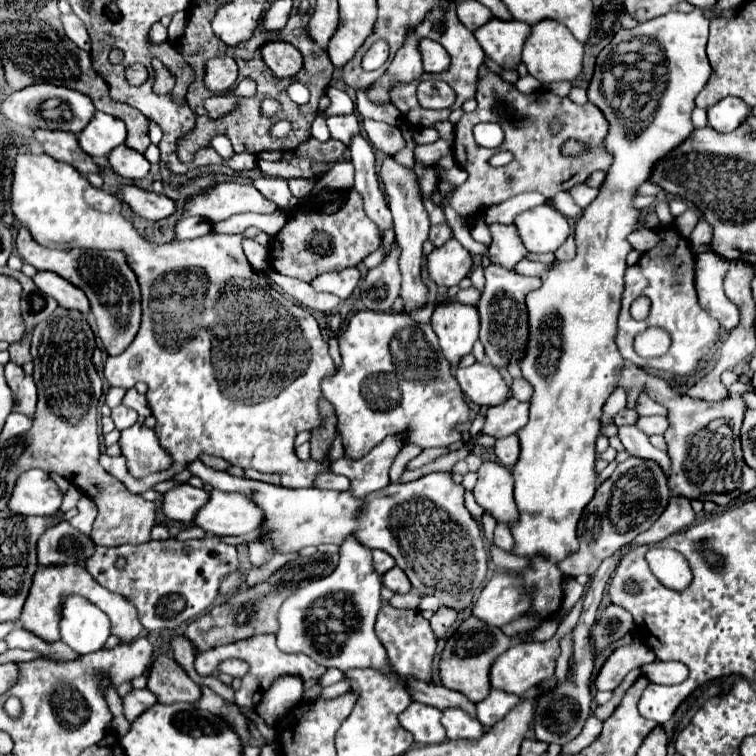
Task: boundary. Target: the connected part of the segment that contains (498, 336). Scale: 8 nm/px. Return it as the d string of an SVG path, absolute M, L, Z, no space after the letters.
M490 264L484 272L486 276L486 288L478 302L480 312L480 342L484 344L486 358L492 366L506 368L508 362L518 362L526 350L526 304L524 298L528 292L536 290L542 280L540 278L528 278L520 276L514 270L506 270L502 266Z

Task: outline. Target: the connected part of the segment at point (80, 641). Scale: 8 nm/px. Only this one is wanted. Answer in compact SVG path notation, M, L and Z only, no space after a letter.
M70 596L62 610L62 642L76 654L88 654L104 648L110 636L108 616L82 596Z

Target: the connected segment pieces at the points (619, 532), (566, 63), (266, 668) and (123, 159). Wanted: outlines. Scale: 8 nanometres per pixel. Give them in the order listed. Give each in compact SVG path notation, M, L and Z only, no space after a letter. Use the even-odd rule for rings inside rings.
M630 456L628 460L620 462L618 468L612 472L612 476L596 488L594 498L584 508L582 518L578 522L580 546L572 556L564 558L558 564L560 572L564 576L572 576L572 578L578 574L592 576L604 558L612 556L624 544L632 542L638 534L646 532L658 520L662 510L666 510L666 506L668 506L670 490L668 490L666 482L668 480L666 480L664 470L654 460ZM640 496L660 496L660 498L658 500L644 500ZM608 500L610 500L610 520L608 520ZM662 502L664 502L664 508L662 508Z
M538 22L538 26L532 26L532 34L526 40L524 52L522 52L522 62L528 68L528 74L532 74L538 82L550 84L550 82L560 82L560 80L576 80L582 72L582 54L584 46L578 42L566 26L560 22Z
M262 634L262 636L254 636L254 638L248 638L248 640L234 642L234 644L226 644L226 646L204 650L204 652L198 654L194 668L196 668L196 672L200 676L212 676L216 672L218 662L222 662L226 658L242 658L242 660L250 662L250 674L246 674L246 678L242 680L240 690L236 692L236 704L244 706L244 708L254 708L260 702L260 698L264 696L264 692L270 688L270 684L278 676L286 676L288 674L288 676L298 676L302 680L310 680L310 678L320 678L326 672L324 666L316 664L314 660L306 658L304 654L286 654L286 652L278 650L274 634L266 634L266 636Z
M118 146L118 150L114 150L114 154L110 154L108 158L114 174L128 180L140 180L150 170L150 162L136 150L130 150L128 146Z

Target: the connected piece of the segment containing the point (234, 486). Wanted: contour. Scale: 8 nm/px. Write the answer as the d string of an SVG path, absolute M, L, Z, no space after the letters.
M200 460L192 462L190 470L206 484L224 492L244 494L262 506L266 514L262 532L266 534L268 550L298 552L306 546L338 544L344 542L346 536L354 536L370 550L380 548L394 556L396 564L422 596L438 596L446 608L456 612L474 604L474 590L482 586L486 576L488 552L484 548L482 530L464 506L464 488L454 484L448 472L434 472L408 484L388 484L360 500L354 498L352 492L318 488L290 490L254 482L212 470Z

